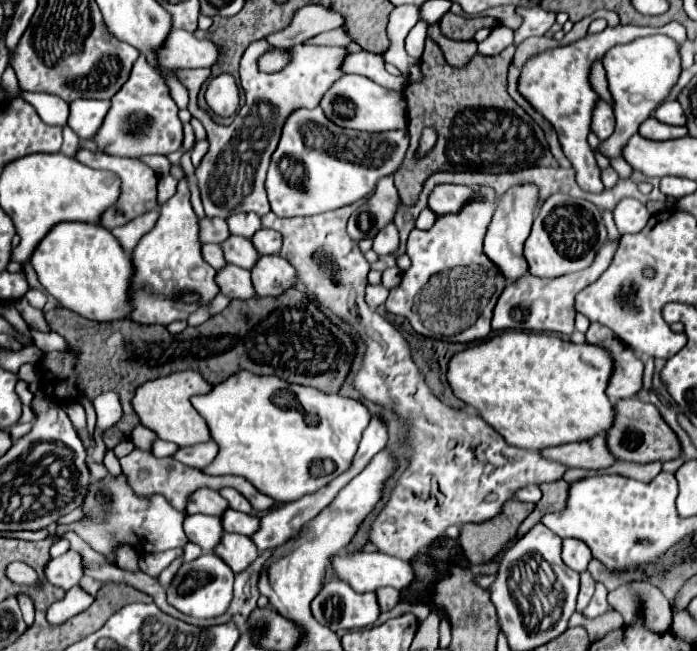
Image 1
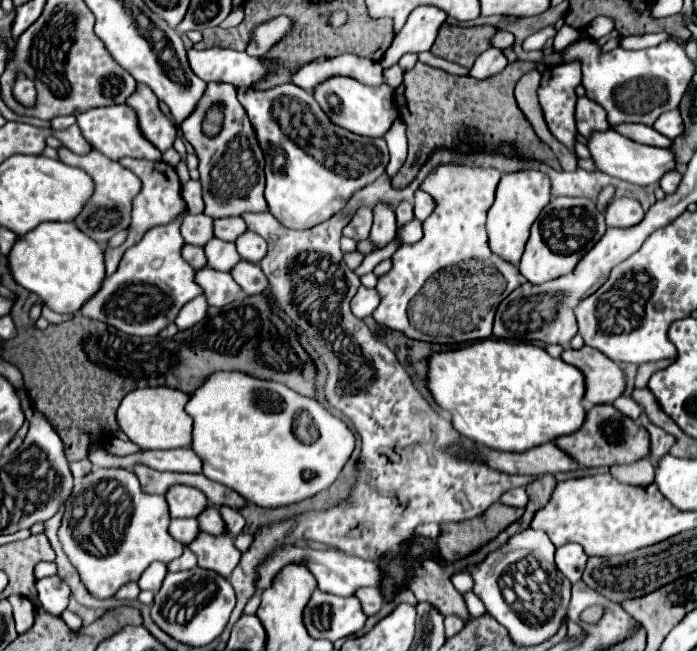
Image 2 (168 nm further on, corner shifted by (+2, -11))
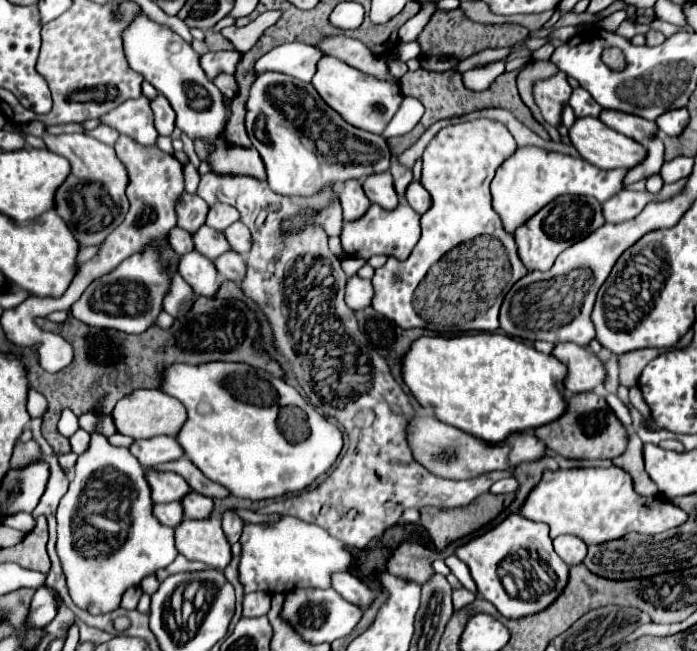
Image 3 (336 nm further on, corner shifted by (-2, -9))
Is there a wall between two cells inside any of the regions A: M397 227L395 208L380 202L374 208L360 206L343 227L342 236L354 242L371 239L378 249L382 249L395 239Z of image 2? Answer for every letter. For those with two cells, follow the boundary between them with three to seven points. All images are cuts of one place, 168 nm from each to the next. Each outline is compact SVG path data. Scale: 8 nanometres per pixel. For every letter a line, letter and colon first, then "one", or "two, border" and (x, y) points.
A: two, border (372, 208), (372, 223), (370, 238)

